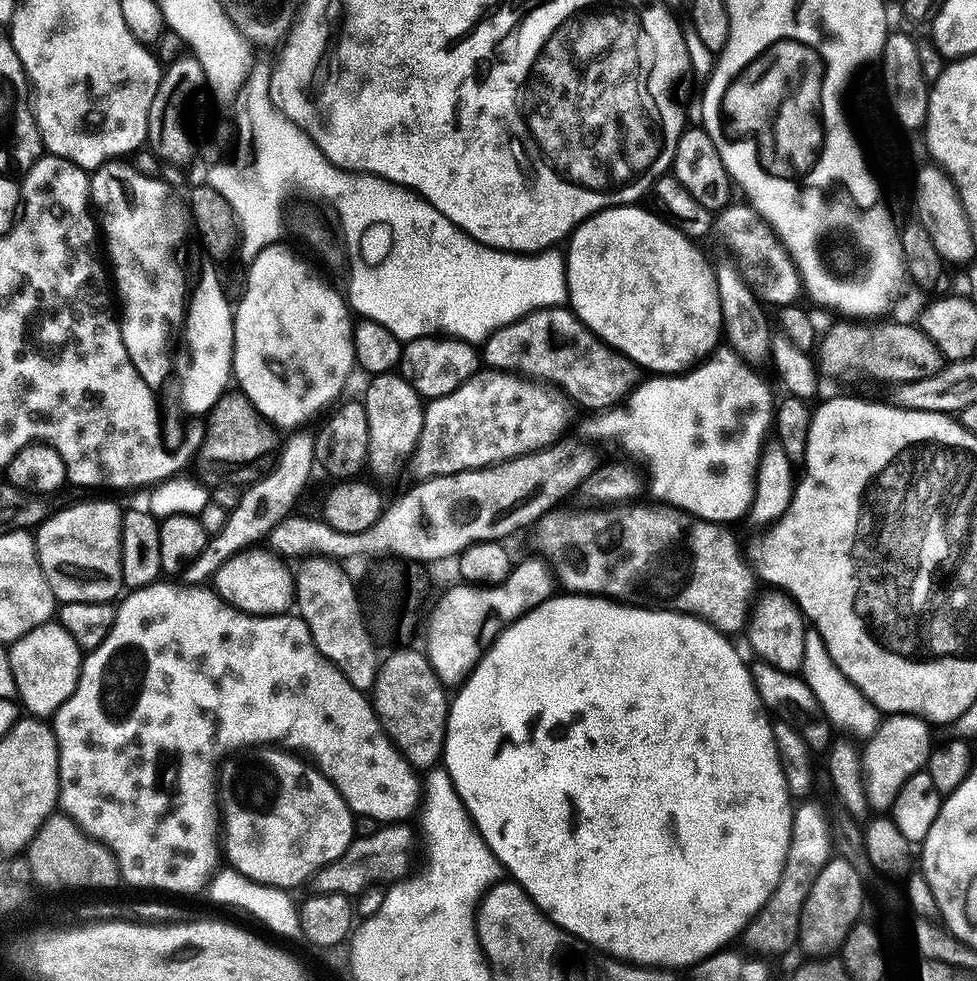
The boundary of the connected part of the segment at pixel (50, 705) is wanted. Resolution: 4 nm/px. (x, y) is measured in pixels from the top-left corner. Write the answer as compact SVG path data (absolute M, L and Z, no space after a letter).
M58 622L34 626L22 638L7 645L8 661L14 678L16 692L20 695L23 711L32 718L51 718L74 694L80 677L82 649Z

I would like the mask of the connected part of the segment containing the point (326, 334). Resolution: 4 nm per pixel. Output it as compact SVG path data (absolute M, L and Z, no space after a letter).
M272 242L264 248L252 260L252 265L248 268L248 281L244 284L244 293L240 296L240 305L237 303L234 308L232 325L234 326L234 350L232 351L232 374L239 391L249 399L250 403L256 407L260 415L275 425L277 429L296 430L305 425L315 412L320 412L324 407L327 409L333 403L332 399L344 388L344 383L348 380L348 375L356 368L356 355L354 354L354 344L352 342L352 326L354 323L353 313L346 303L345 297L340 296L307 264L304 260L299 260L288 248L283 248L283 243Z

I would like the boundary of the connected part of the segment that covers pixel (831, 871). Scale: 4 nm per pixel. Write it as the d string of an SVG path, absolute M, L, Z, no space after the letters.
M829 859L826 866L814 878L810 886L810 894L806 894L806 902L800 911L800 922L794 937L795 943L808 958L828 958L828 955L839 953L844 939L850 934L852 927L861 919L866 903L864 897L865 881L855 868L846 860Z

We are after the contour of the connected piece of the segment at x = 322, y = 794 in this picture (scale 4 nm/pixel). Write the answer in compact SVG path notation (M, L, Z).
M264 746L259 749L248 760L245 766L244 780L248 783L248 788L244 788L240 792L240 797L235 800L232 797L232 768L228 762L221 763L218 768L218 796L222 801L222 848L226 853L227 863L231 867L237 868L246 878L250 878L259 884L266 886L274 886L285 890L293 890L300 883L311 881L315 876L317 868L325 868L330 862L334 862L334 858L338 858L346 850L346 846L350 846L350 842L354 838L354 813L348 808L347 802L342 798L342 794L338 794L335 786L329 782L327 778L316 769L307 759L301 758L299 755L293 754L291 751L285 750L279 746Z

